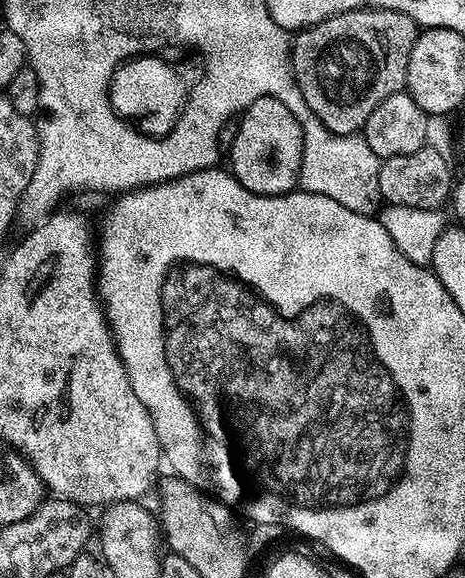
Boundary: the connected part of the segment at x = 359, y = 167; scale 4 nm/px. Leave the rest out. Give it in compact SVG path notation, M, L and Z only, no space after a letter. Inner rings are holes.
M286 69L286 85L278 85L278 93L274 96L292 111L296 123L300 123L302 137L310 137L310 161L306 161L306 169L300 167L298 185L306 181L310 185L310 193L316 189L316 195L328 195L328 199L336 199L336 203L344 203L348 211L356 211L367 215L379 212L382 196L378 182L378 166L380 158L368 147L365 137L361 135L336 135L316 119L312 107L304 103L304 95L294 78L294 69Z

